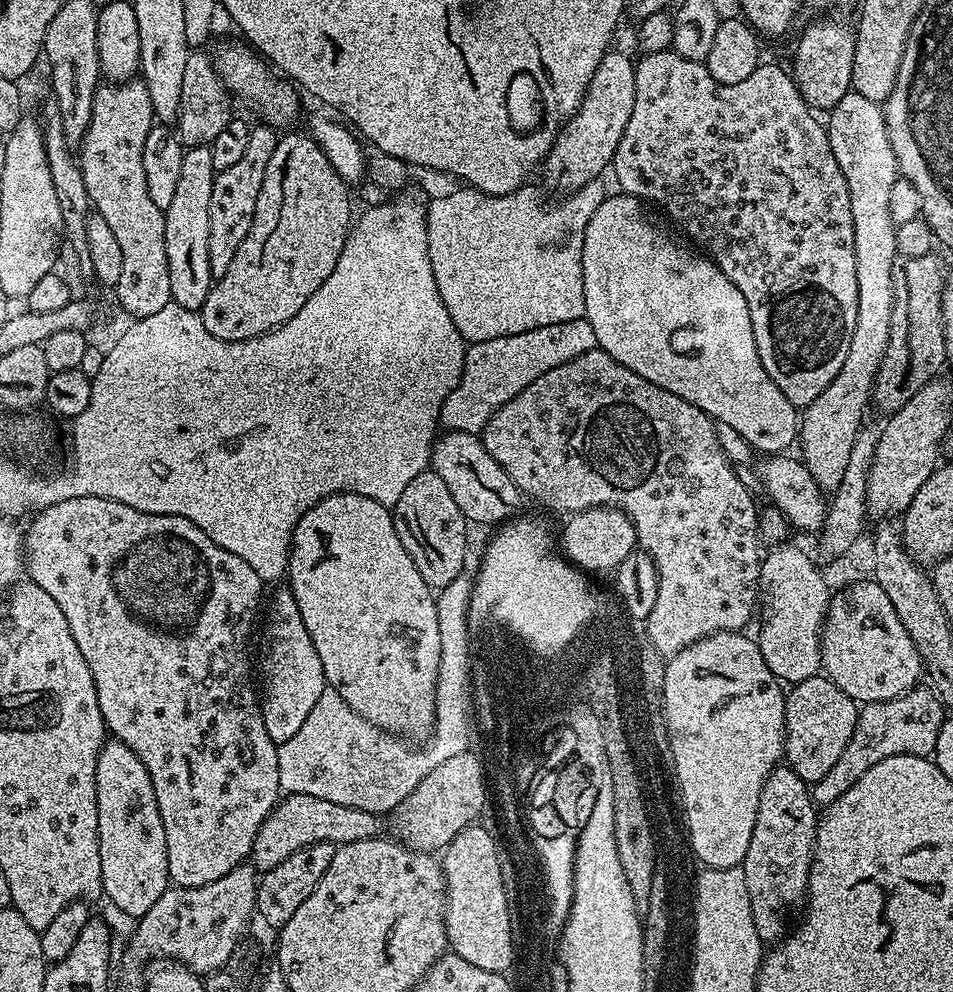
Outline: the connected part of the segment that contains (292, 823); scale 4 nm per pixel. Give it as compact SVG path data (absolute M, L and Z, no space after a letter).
M288 794L272 808L272 812L262 822L258 834L254 838L250 863L257 873L263 874L278 866L278 862L286 862L290 854L302 852L311 844L349 844L359 840L374 840L381 835L381 817L375 812L354 810L354 806L338 806L338 802L326 802L326 798L310 798L310 794Z

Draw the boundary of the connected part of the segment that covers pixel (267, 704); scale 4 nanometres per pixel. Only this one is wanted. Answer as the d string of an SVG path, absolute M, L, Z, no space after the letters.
M280 587L284 588L273 594L268 604L268 617L264 620L264 661L260 664L264 692L262 688L258 696L266 734L270 734L277 745L286 742L286 738L294 738L326 687L322 662L318 659L318 650L314 650L310 642L310 634L306 634L306 622L302 622L298 602L294 602L291 587Z

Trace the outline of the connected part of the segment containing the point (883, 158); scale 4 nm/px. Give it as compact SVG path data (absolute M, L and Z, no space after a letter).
M849 90L830 109L829 116L832 117L826 120L826 127L830 150L834 150L834 158L838 158L850 190L858 270L858 318L842 370L838 370L834 382L803 409L798 424L798 449L814 482L818 482L825 493L832 494L838 482L842 482L842 474L846 474L850 450L854 450L854 438L865 423L864 411L870 408L872 387L886 354L886 342L890 340L890 314L894 308L892 268L898 263L896 225L890 218L890 186L894 186L898 173L894 150L886 134L884 110L877 101Z

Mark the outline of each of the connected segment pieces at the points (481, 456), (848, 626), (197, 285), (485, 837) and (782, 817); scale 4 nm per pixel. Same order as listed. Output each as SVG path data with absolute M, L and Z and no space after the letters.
M445 431L433 443L430 468L438 474L438 478L442 478L442 482L446 482L447 488L450 489L450 498L458 502L458 510L462 510L464 519L473 525L499 526L521 511L520 489L506 474L506 470L502 470L502 466L498 466L498 462L490 458L479 435L471 432Z
M875 579L860 580L857 584L852 584L849 588L842 589L837 596L835 593L829 599L828 613L824 619L824 630L820 634L820 667L823 675L827 676L829 680L833 680L850 699L859 702L861 705L898 698L904 692L909 692L910 689L917 687L921 683L922 665L918 650L914 650L914 642L910 642L910 634L906 634L906 626L902 626L902 622L898 622L898 614L894 614L894 606L890 606L890 598L886 598L886 590L882 590L882 586L878 586Z
M208 146L188 148L182 158L182 171L174 198L164 213L166 262L170 270L170 290L175 304L191 312L203 308L213 286L210 274L210 194L214 190L214 158Z
M481 826L463 828L442 852L444 870L444 925L448 948L481 970L507 973L514 958L507 896L503 884L502 852Z
M777 766L762 786L754 818L754 834L750 834L750 846L746 846L742 865L746 874L746 891L750 893L750 914L754 914L754 926L761 941L783 940L790 932L788 919L805 907L817 819L818 808L809 785L798 778L792 768Z

